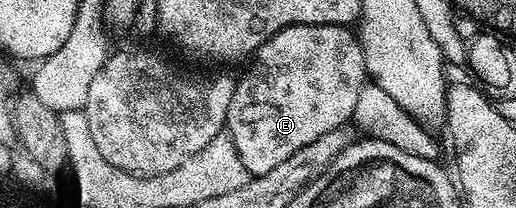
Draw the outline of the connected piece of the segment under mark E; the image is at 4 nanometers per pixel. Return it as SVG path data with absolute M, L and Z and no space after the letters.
M289 25L284 27L276 35L272 35L258 49L257 53L253 54L252 62L254 66L247 71L241 78L237 78L234 94L232 95L232 103L226 112L225 128L228 130L228 135L232 139L235 147L239 151L251 149L254 153L263 153L266 157L271 157L271 162L280 162L287 160L294 152L300 151L306 145L320 139L324 134L332 132L333 129L341 129L349 122L354 114L356 99L360 95L363 85L367 84L368 74L366 71L366 56L362 50L362 42L356 36L353 28L344 25Z

